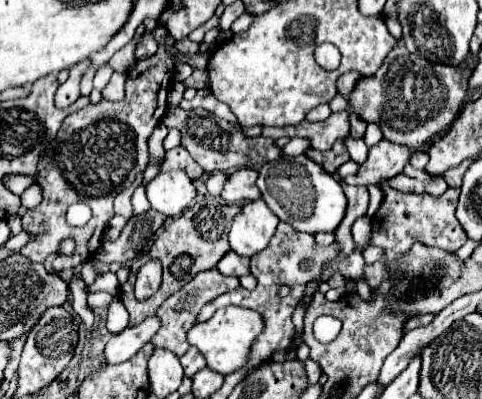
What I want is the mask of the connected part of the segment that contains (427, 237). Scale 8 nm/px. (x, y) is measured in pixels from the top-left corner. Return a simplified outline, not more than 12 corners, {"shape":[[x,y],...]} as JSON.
{"shape":[[386,184],[370,244],[380,262],[364,270],[370,288],[384,264],[414,242],[456,252],[466,232],[454,216],[458,188],[438,198]]}

